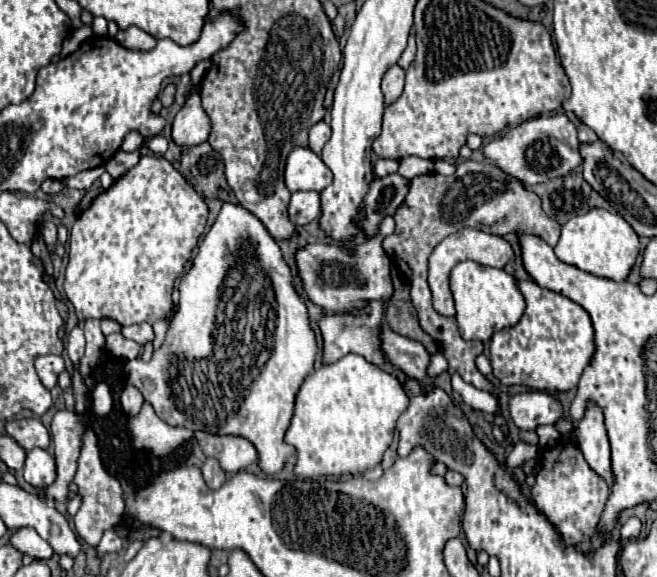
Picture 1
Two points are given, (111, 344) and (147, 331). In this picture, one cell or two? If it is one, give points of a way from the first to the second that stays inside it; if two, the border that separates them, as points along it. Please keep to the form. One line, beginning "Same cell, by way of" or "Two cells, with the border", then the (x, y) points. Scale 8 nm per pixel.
Two cells, with the border (121, 332), (122, 335), (126, 337), (126, 339), (136, 341), (136, 343), (139, 343), (141, 346), (143, 346)

